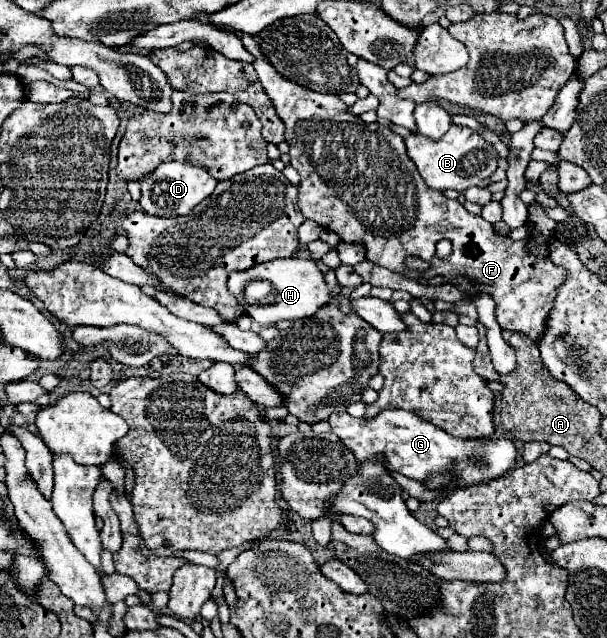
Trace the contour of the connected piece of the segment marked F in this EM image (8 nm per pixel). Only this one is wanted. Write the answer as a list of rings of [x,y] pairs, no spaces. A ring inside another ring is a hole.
[[[229,29],[235,37],[241,39],[243,47],[255,57],[253,67],[259,75],[259,81],[275,105],[277,115],[285,123],[285,141],[289,143],[291,165],[299,171],[299,209],[305,219],[319,223],[323,229],[335,231],[345,243],[365,243],[367,259],[379,267],[387,267],[389,271],[401,273],[411,279],[431,279],[435,275],[443,275],[447,283],[461,287],[463,293],[491,293],[497,305],[497,323],[501,329],[519,331],[537,341],[545,331],[547,315],[553,307],[555,289],[565,281],[565,269],[559,269],[551,263],[551,259],[539,259],[527,251],[527,241],[513,241],[509,237],[497,235],[493,225],[487,223],[481,215],[469,213],[461,203],[447,199],[441,191],[433,191],[421,179],[417,167],[407,157],[405,141],[383,127],[381,123],[365,123],[361,117],[353,115],[347,105],[335,93],[317,93],[305,89],[289,79],[281,77],[269,59],[263,55],[259,37],[249,33],[237,33]],[[441,239],[449,239],[453,243],[453,253],[447,259],[435,257],[435,245]],[[417,255],[429,263],[429,269],[415,273],[405,267],[405,257]]]

